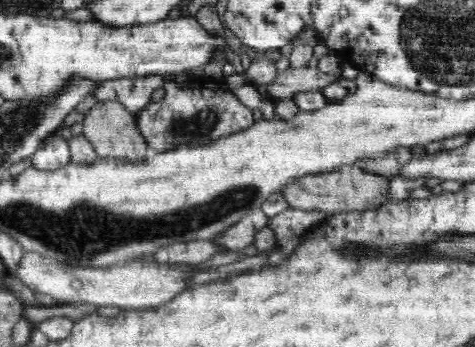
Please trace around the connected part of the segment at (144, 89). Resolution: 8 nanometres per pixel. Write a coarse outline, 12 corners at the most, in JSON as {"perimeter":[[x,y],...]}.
{"perimeter":[[166,76],[113,79],[93,95],[134,115],[145,109]]}

